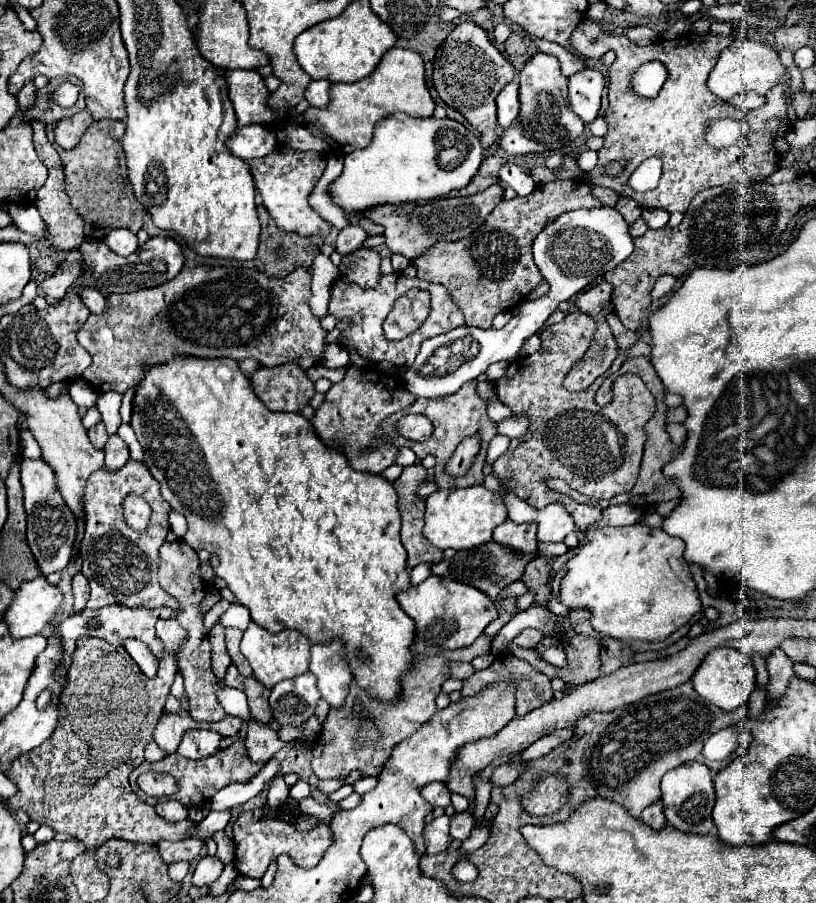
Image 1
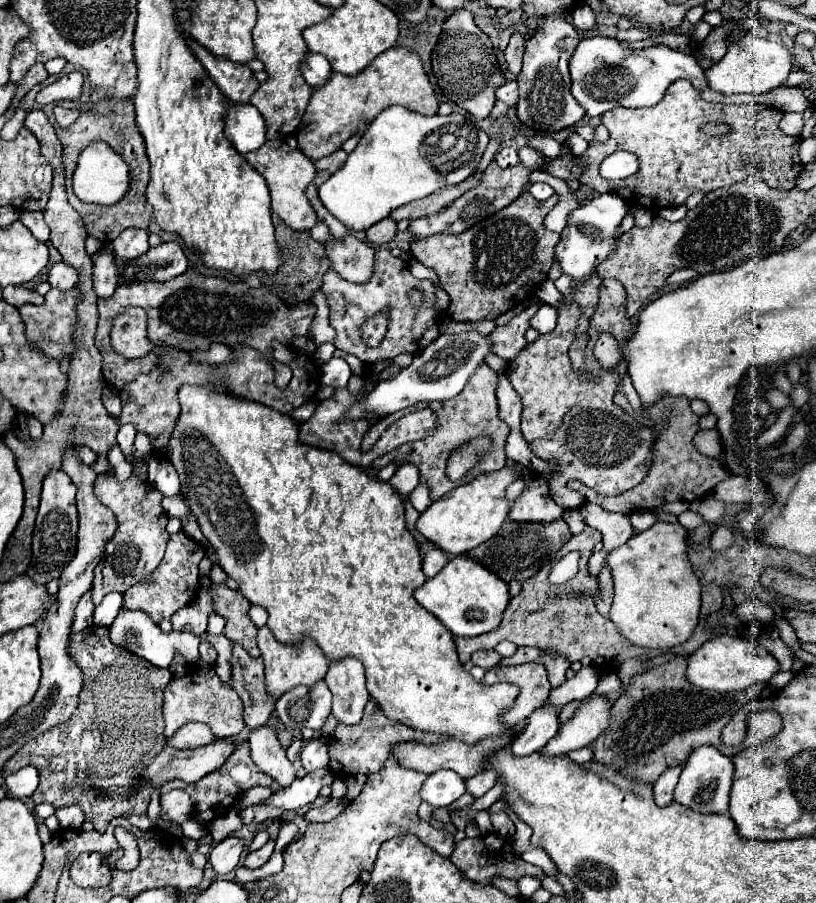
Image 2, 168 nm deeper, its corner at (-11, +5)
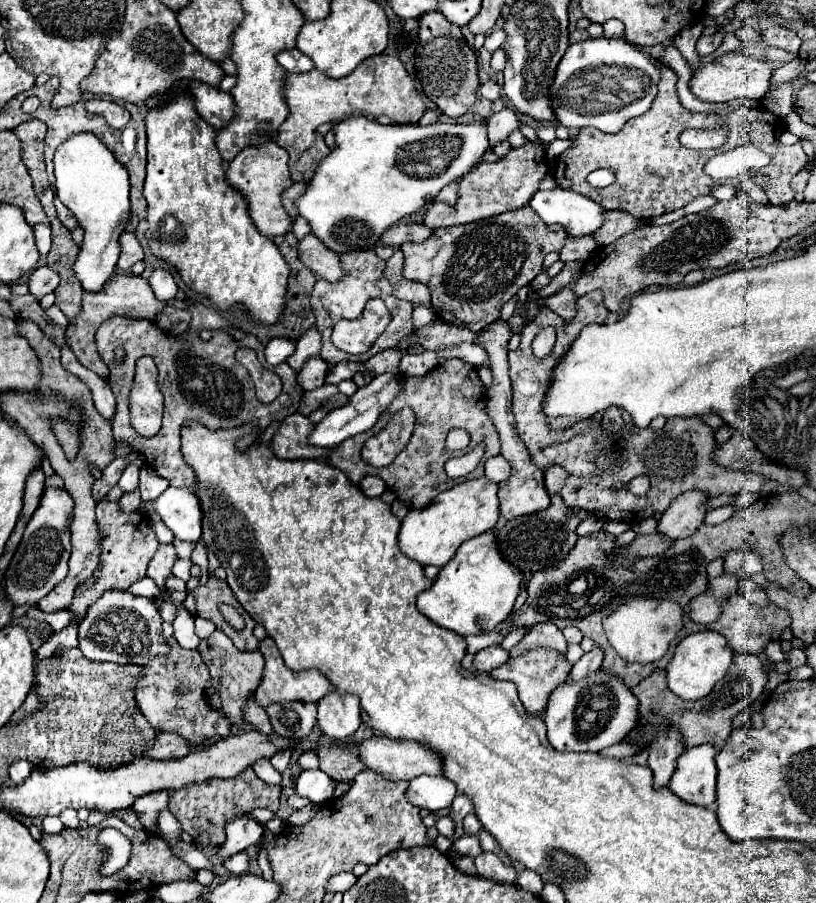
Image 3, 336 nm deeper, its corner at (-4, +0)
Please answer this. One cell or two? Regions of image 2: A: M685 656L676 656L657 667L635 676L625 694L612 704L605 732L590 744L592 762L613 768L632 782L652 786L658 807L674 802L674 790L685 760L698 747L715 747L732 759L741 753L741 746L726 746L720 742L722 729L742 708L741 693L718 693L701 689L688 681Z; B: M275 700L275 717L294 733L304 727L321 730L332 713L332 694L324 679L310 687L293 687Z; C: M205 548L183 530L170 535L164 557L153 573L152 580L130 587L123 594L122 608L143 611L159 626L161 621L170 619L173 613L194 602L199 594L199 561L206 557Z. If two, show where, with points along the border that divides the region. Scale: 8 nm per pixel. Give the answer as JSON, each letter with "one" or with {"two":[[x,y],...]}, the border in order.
{"A":{"two":[[681,766],[671,766],[652,786]]},"B":"one","C":"one"}

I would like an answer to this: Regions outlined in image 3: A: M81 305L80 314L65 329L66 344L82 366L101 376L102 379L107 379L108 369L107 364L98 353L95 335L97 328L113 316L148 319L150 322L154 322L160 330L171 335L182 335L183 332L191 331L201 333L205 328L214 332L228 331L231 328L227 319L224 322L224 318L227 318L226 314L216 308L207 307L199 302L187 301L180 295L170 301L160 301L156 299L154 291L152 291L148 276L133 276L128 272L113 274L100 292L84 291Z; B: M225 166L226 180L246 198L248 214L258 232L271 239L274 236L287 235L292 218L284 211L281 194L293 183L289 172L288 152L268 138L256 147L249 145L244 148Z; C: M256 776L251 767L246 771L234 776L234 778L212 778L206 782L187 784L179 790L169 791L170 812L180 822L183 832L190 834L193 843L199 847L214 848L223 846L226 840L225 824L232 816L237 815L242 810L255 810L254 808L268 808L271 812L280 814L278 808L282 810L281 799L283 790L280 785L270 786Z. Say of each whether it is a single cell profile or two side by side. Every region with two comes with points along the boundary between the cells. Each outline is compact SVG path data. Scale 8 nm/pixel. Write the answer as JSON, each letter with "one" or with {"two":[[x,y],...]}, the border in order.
{"A":"one","B":"one","C":"one"}

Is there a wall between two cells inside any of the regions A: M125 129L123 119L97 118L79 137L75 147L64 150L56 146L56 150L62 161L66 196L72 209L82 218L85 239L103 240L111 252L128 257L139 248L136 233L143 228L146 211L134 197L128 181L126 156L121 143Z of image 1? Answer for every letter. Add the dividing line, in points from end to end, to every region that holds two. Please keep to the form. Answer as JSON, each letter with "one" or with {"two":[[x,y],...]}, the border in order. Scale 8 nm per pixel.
{"A":{"two":[[135,233],[127,228],[114,228],[104,240]]}}

